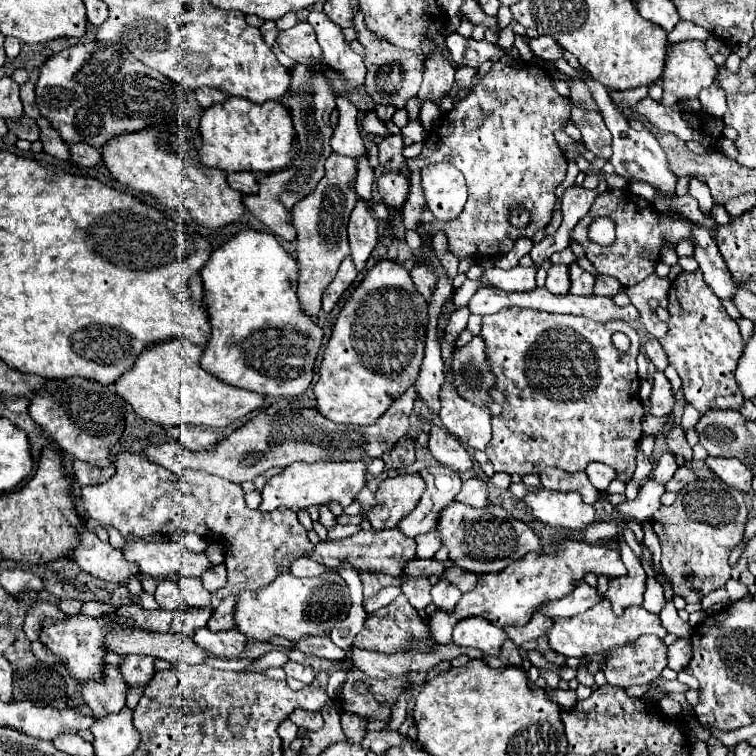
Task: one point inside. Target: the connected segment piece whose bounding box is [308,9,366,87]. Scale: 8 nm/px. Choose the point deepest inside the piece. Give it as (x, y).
(336, 51)

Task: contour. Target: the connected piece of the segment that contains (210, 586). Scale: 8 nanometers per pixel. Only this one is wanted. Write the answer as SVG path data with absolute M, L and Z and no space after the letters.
M216 565L216 567L210 567L204 575L202 575L202 581L204 581L204 587L208 591L216 591L220 587L226 585L226 565Z

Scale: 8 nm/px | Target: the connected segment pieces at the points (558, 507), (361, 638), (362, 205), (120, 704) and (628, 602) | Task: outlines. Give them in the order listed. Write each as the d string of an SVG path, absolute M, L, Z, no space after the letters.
M542 489L538 495L528 493L524 501L532 509L532 515L546 525L582 531L584 527L594 523L594 505L586 505L576 491L560 493Z
M404 595L396 597L390 605L382 607L382 615L384 617L376 617L370 615L364 621L364 629L354 637L354 645L368 649L368 651L376 651L376 653L384 653L384 655L392 655L398 651L432 651L436 641L430 637L430 629L424 623L424 619L418 615L418 611L408 603L408 599Z
M358 199L350 223L348 223L348 239L350 239L350 255L358 271L364 269L368 255L372 253L378 241L378 221L372 213L372 205L364 199Z
M106 665L104 683L82 683L82 697L94 711L96 719L120 713L126 705L126 695L128 685L124 683L120 669L112 665Z
M622 543L620 555L628 569L628 575L612 579L610 589L606 591L606 599L612 603L612 611L616 615L622 615L624 609L632 605L642 605L642 595L646 589L646 573L626 543Z

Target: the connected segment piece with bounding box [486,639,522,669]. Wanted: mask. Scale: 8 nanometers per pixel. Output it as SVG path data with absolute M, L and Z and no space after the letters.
M506 639L506 643L502 645L502 651L500 651L498 657L486 657L486 661L494 669L504 669L504 667L510 667L510 665L522 665L520 649L510 639Z

